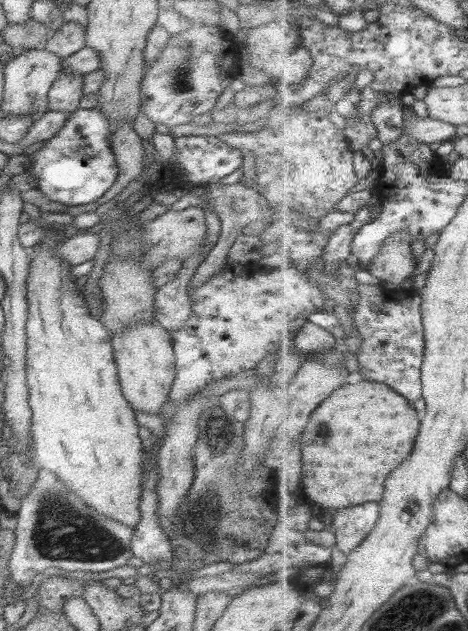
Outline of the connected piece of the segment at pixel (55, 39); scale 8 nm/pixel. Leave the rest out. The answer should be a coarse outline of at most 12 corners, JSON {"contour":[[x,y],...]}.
{"contour":[[62,23],[41,47],[59,57],[86,45],[84,30]]}

